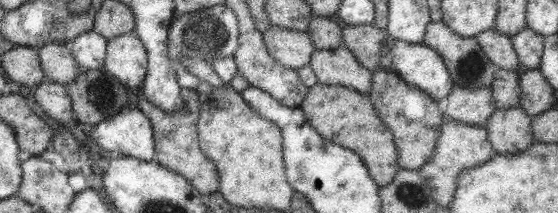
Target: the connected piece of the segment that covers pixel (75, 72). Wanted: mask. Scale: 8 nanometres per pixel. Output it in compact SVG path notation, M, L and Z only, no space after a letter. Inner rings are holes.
M48 43L37 50L45 80L67 85L73 82L83 69L73 59L72 53L66 45Z

